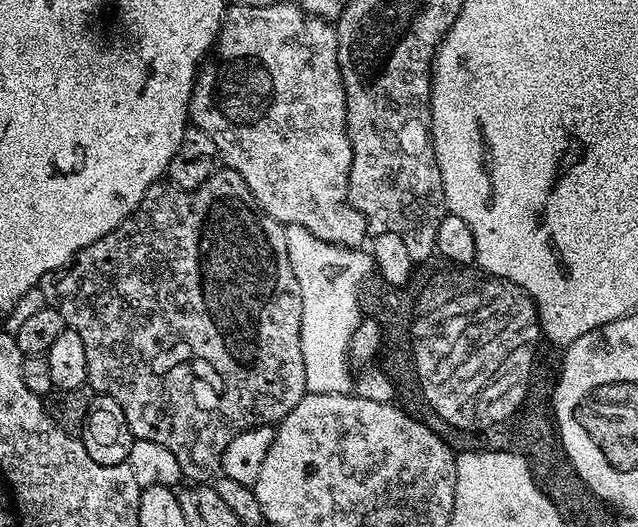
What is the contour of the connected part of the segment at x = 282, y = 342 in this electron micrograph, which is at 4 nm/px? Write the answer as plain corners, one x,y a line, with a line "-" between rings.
224,166
197,188
178,188
171,182
150,185
139,206
114,231
106,233
76,253
63,268
47,272
40,278
38,286
44,295
45,305
58,310
65,325
73,328
78,338
82,338
82,346
86,346
88,384
93,393
114,398
114,402
122,406
122,414
126,414
126,422
135,439
166,446
166,450
170,450
170,454
178,458
180,474
185,481
211,481
220,472
220,455
226,450
226,446
230,446
230,442
234,442
234,438
238,438
238,434
246,434
246,430
251,428
279,424
308,392
306,362
302,362
300,345
302,290
290,266
284,230
285,225
260,211
242,174

